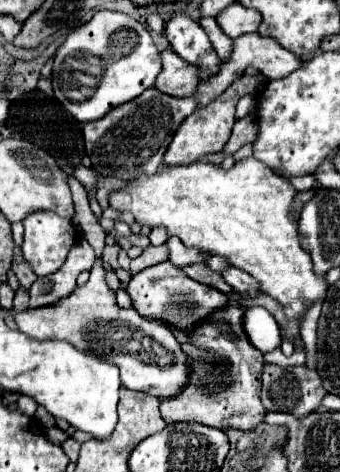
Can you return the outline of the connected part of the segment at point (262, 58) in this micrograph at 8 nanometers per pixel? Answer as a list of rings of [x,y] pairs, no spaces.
[[[251,32],[251,34],[243,34],[239,38],[233,40],[233,50],[231,50],[231,56],[227,62],[221,64],[221,70],[211,76],[207,82],[201,82],[199,84],[199,90],[197,90],[197,98],[199,98],[199,106],[207,106],[213,98],[217,98],[227,86],[231,86],[233,80],[237,80],[247,66],[253,66],[257,68],[265,78],[273,80],[273,78],[285,78],[287,74],[291,74],[293,70],[297,70],[301,66],[301,58],[289,50],[285,50],[283,46],[279,46],[279,42],[275,42],[275,38],[271,36],[261,36],[259,32]]]

